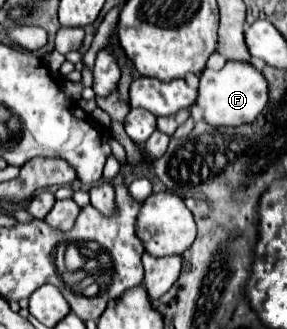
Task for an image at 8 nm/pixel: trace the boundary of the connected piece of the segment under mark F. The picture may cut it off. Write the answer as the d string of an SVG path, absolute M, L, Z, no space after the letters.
M227 62L221 70L203 70L201 80L199 80L199 96L197 96L197 106L203 110L203 118L211 126L241 126L253 122L265 108L267 104L267 80L263 78L261 70L255 68L253 64L245 62Z

